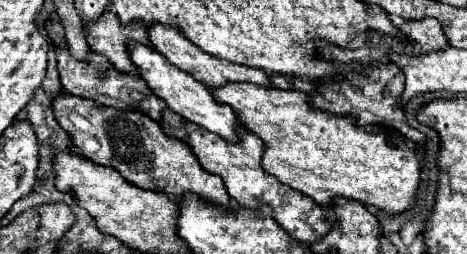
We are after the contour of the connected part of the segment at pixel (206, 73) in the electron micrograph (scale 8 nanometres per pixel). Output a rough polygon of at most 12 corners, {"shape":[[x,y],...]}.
{"shape":[[148,27],[152,47],[208,87],[250,81],[272,87],[262,69],[204,53],[178,29]]}

